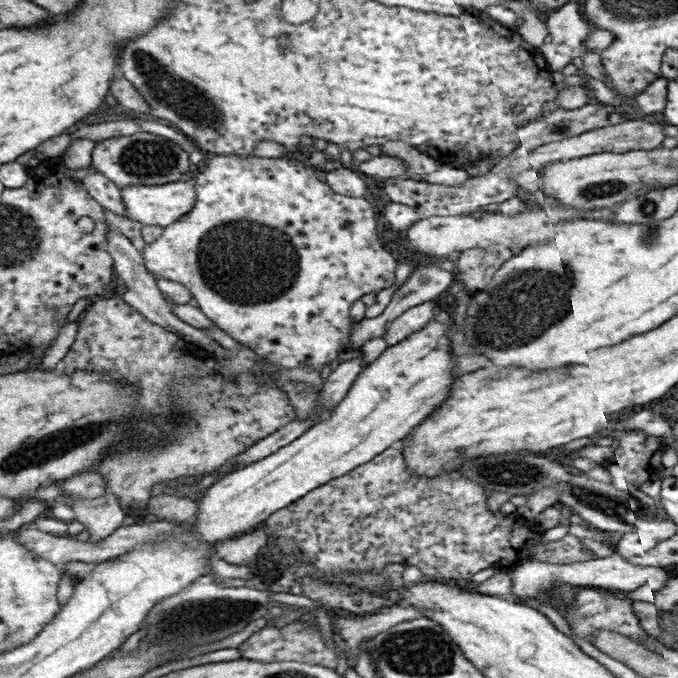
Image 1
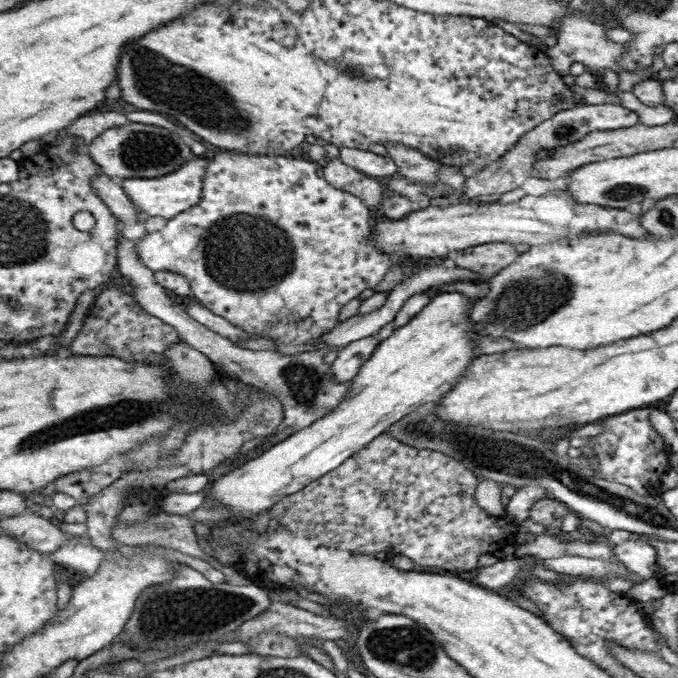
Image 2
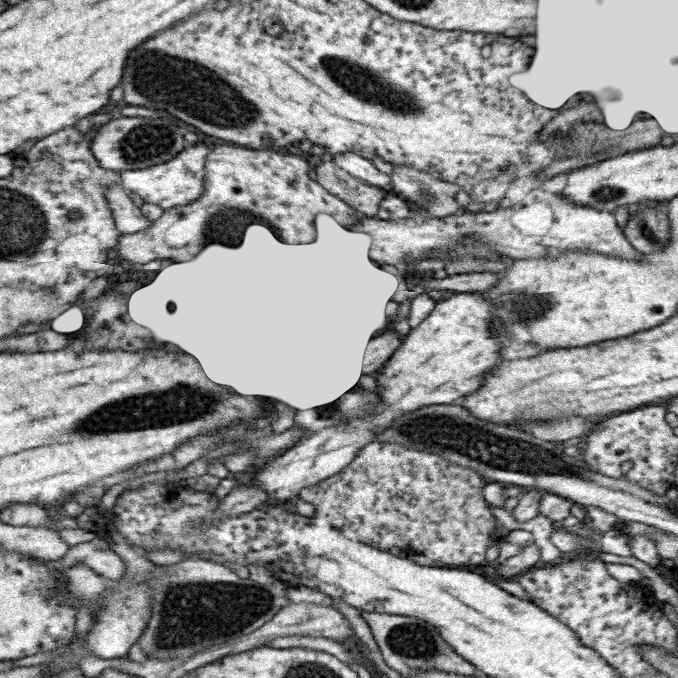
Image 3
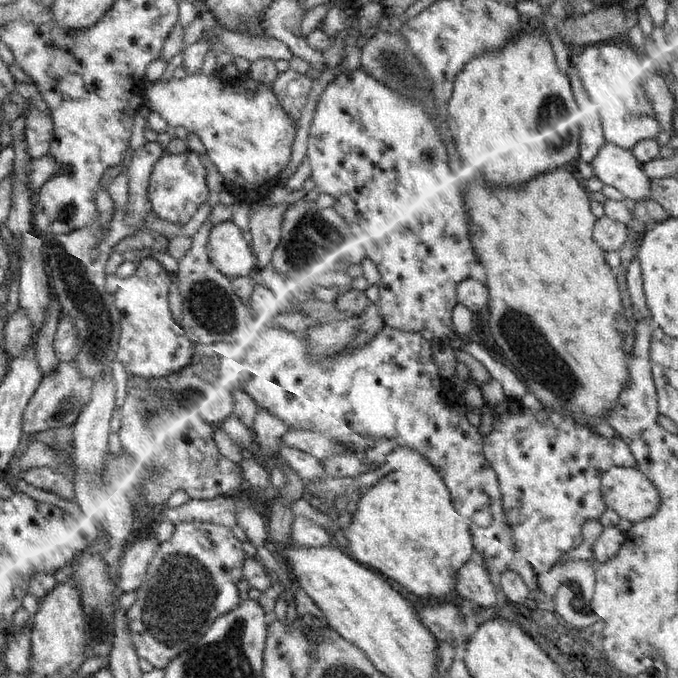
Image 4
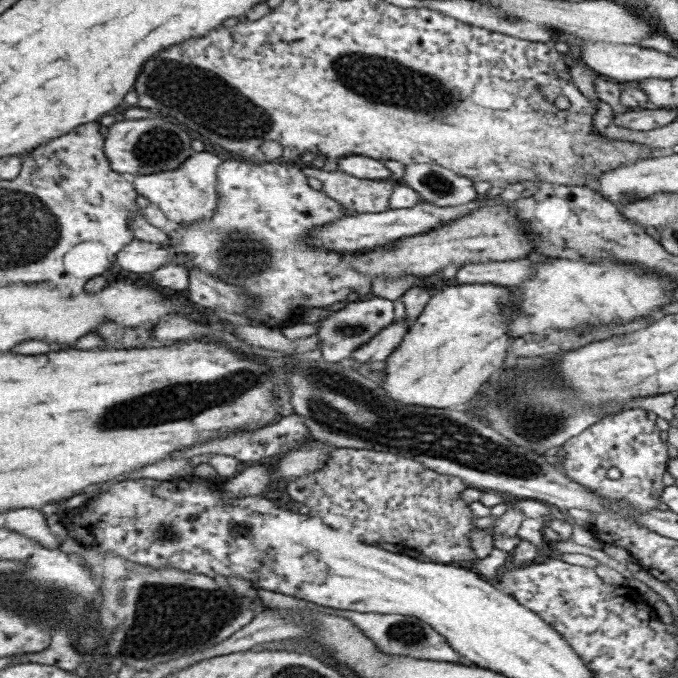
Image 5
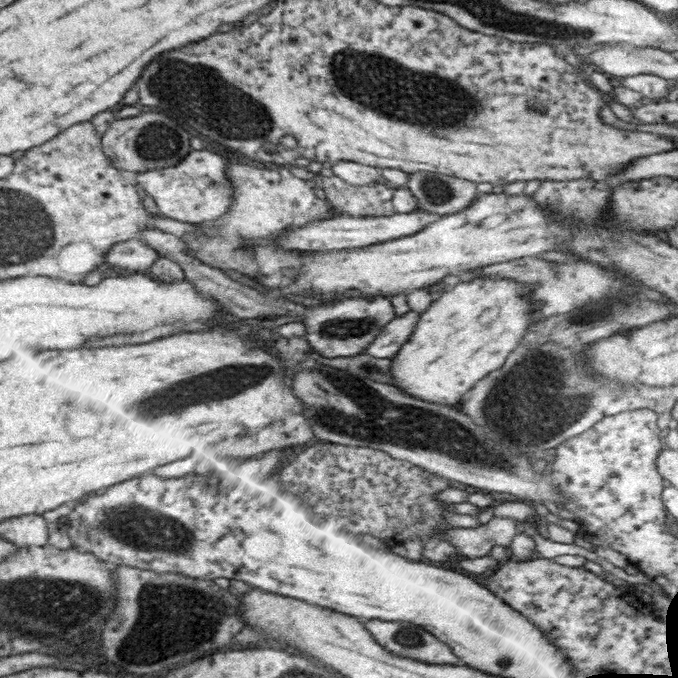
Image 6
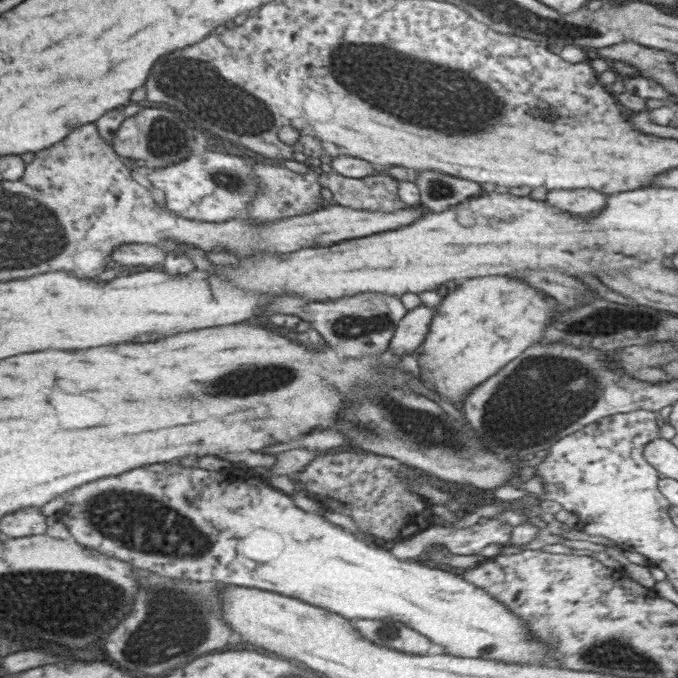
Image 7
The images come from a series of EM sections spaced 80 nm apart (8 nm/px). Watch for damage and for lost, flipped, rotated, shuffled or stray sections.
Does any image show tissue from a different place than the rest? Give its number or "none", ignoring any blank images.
4

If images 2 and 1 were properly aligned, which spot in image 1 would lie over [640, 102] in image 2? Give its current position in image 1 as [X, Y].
[636, 99]

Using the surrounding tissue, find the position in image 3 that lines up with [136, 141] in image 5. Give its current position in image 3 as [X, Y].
[129, 136]

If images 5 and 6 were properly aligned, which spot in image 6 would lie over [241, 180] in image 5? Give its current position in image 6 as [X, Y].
[239, 179]

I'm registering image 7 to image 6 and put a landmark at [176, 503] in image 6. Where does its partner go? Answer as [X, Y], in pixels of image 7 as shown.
[178, 499]

